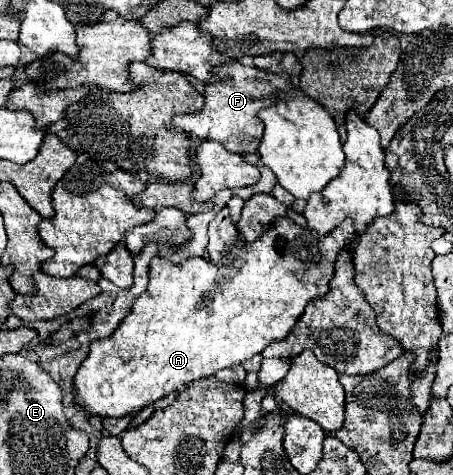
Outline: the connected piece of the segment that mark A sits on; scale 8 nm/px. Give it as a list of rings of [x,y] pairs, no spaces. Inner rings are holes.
[[[277,218],[271,228],[267,228],[255,242],[245,242],[241,238],[235,240],[235,244],[229,248],[229,252],[219,260],[219,262],[213,262],[213,260],[205,260],[205,258],[199,258],[199,256],[191,256],[187,258],[185,262],[181,264],[173,264],[171,260],[163,258],[163,256],[155,256],[151,260],[151,266],[149,266],[149,286],[147,286],[147,292],[143,292],[135,302],[133,302],[133,308],[131,312],[123,318],[123,322],[117,326],[117,330],[105,338],[105,340],[95,340],[91,342],[91,352],[89,356],[83,360],[81,368],[77,370],[75,374],[75,380],[73,380],[73,404],[85,414],[85,418],[93,418],[93,416],[99,416],[99,418],[123,418],[123,416],[129,416],[129,414],[139,414],[143,408],[155,404],[157,400],[169,396],[171,392],[183,392],[191,382],[195,380],[201,380],[205,376],[213,376],[217,370],[221,368],[229,368],[229,366],[237,366],[241,364],[243,360],[247,358],[253,358],[255,354],[261,354],[265,350],[265,346],[269,346],[271,342],[279,342],[279,340],[285,340],[285,336],[289,336],[291,328],[295,326],[295,322],[299,320],[299,316],[303,314],[307,302],[311,300],[317,300],[317,298],[323,298],[327,292],[329,292],[329,282],[333,278],[333,272],[335,272],[335,262],[337,262],[337,256],[341,254],[341,250],[347,250],[349,244],[353,244],[357,238],[357,230],[355,230],[355,224],[353,220],[343,220],[337,230],[333,230],[329,236],[319,236],[317,232],[313,232],[311,228],[301,228],[297,226],[295,222],[291,222],[289,218]]]

